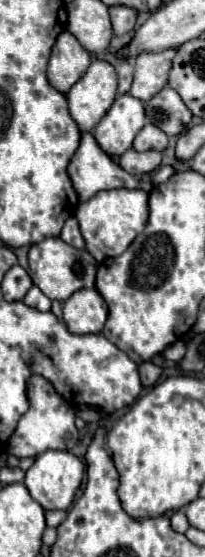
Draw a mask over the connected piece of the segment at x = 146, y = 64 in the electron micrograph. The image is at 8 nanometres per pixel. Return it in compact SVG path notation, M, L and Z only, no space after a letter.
M167 50L161 54L137 56L135 78L133 78L133 86L131 86L129 94L143 100L143 102L151 100L167 84L171 60L173 60L173 50Z

